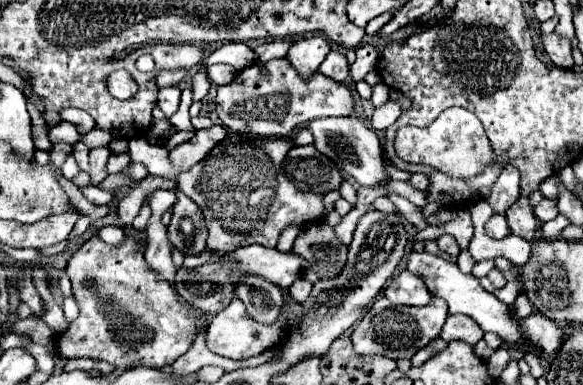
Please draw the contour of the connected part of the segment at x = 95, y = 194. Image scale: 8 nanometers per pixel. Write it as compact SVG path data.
M97 186L97 188L81 188L81 190L83 190L85 198L87 198L89 202L93 202L95 206L109 204L109 202L115 198L115 194L113 194L113 192L105 190L105 188L101 188L101 186Z

